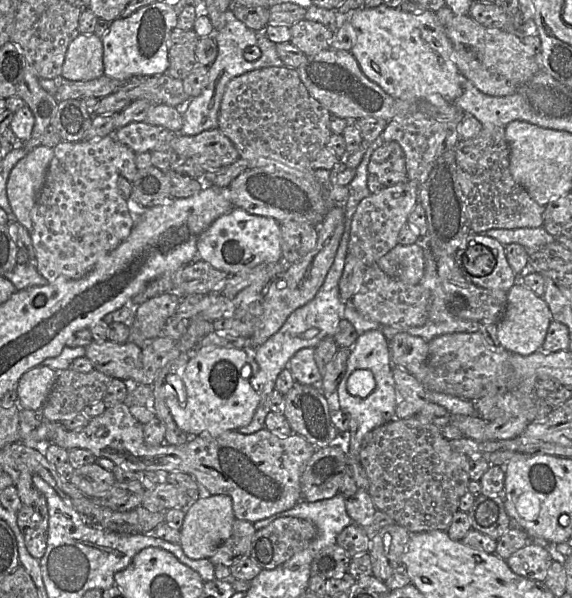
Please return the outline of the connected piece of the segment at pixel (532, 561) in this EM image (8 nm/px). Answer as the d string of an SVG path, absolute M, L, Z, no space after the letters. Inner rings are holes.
M530 542L514 552L506 563L517 575L544 582L553 559L545 546Z

